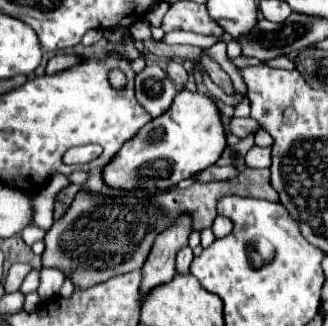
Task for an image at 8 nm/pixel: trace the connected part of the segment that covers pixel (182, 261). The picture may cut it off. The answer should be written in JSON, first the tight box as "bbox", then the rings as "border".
{"bbox":[177,248,193,272],"border":[[[181,248],[177,252],[177,272],[189,272],[189,264],[193,260],[193,250],[191,248]]]}

